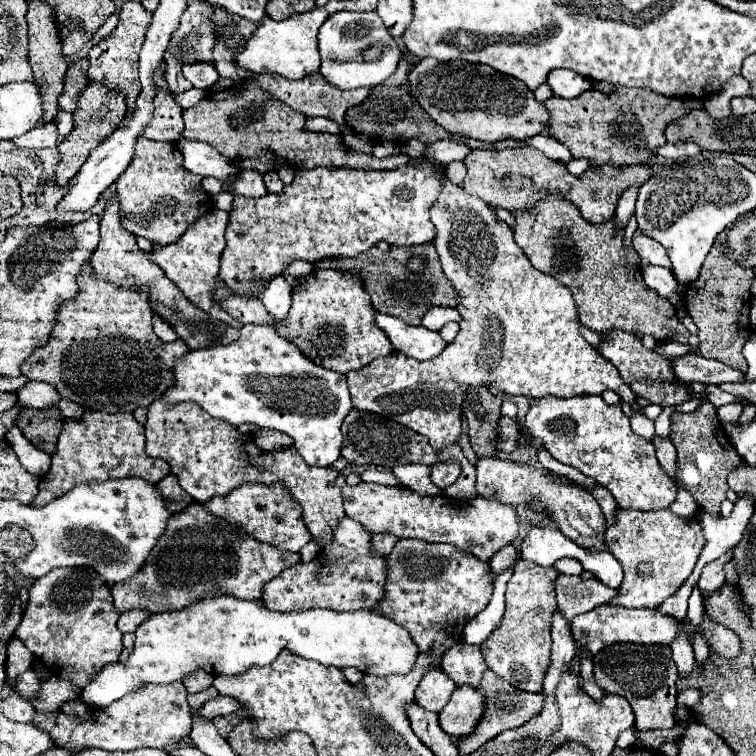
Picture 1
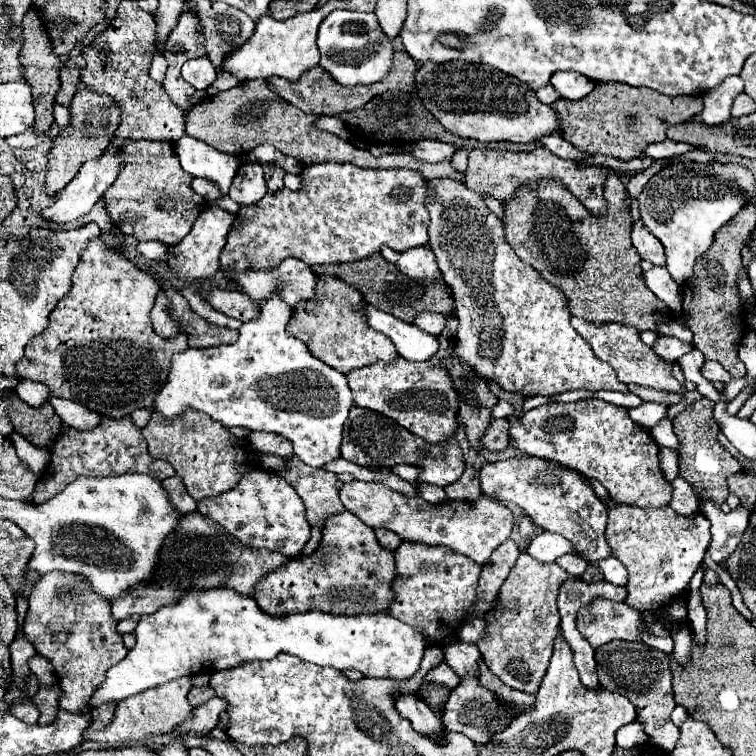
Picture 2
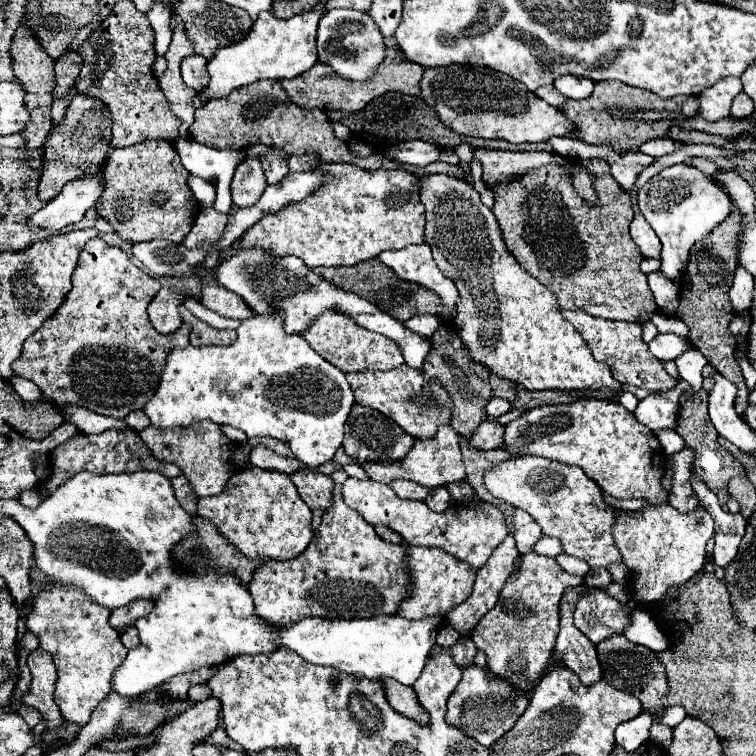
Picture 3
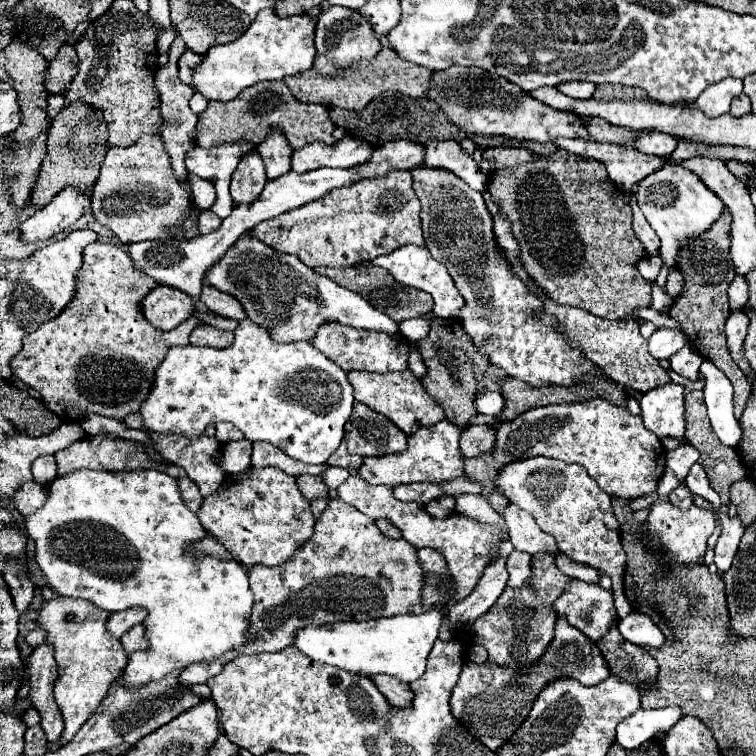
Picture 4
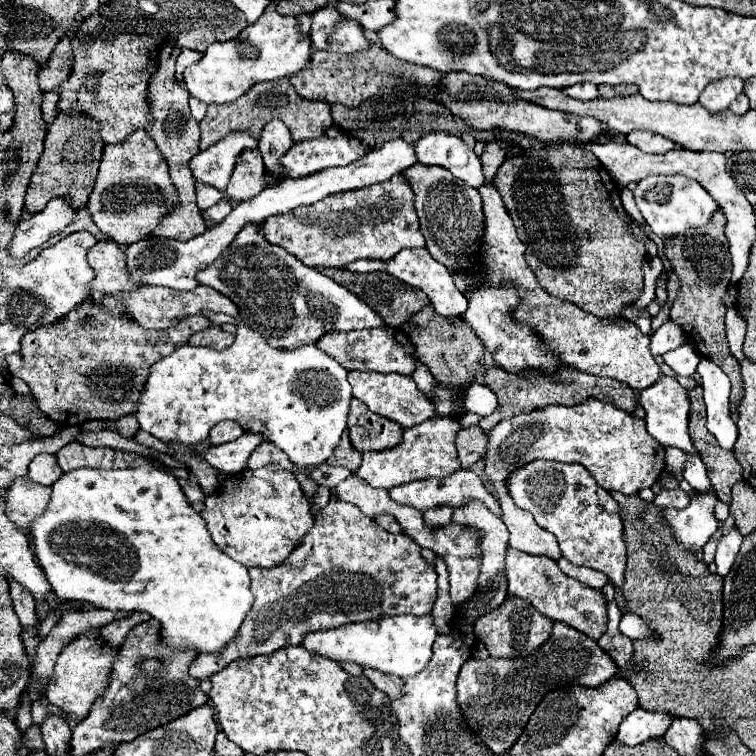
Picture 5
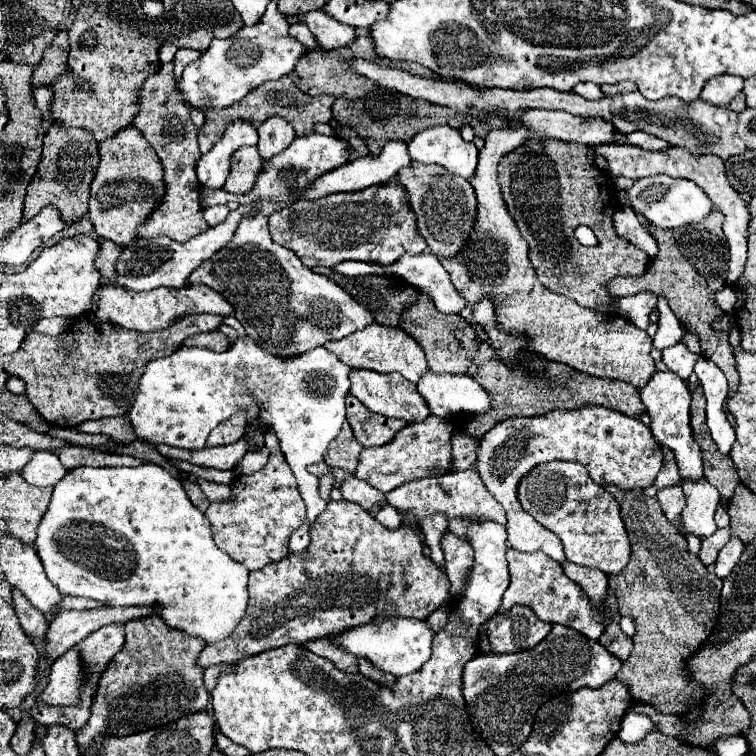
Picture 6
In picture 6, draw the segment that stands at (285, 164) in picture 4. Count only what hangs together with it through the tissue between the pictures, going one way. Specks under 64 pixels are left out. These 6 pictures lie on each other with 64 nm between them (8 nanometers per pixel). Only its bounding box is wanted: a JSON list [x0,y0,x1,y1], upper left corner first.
[258,116,296,158]

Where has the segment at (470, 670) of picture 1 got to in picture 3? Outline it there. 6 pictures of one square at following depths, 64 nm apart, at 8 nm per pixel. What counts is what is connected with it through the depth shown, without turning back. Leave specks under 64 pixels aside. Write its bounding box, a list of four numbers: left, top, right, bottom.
[452,638,476,668]

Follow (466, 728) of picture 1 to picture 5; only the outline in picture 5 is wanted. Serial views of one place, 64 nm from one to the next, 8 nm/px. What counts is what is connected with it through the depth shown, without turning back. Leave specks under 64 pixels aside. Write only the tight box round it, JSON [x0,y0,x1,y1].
[458,622,618,754]

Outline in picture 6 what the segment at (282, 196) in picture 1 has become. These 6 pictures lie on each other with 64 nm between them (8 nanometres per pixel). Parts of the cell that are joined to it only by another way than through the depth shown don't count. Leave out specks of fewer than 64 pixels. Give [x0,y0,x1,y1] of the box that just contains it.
[270,182,426,268]

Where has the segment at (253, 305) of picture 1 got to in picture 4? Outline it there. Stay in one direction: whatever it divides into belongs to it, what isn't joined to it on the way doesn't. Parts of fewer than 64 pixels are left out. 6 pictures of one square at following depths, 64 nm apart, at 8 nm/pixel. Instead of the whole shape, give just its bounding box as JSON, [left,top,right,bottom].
[200,284,244,320]

